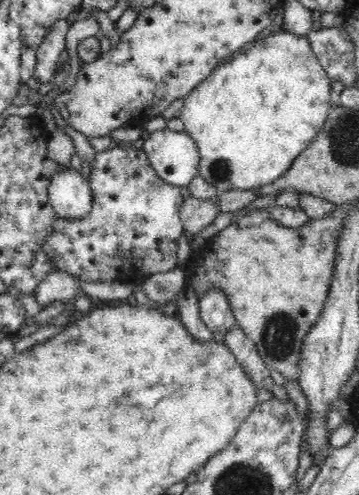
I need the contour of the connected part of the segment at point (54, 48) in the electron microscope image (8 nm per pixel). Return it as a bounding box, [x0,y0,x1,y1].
[33,18,70,84]

